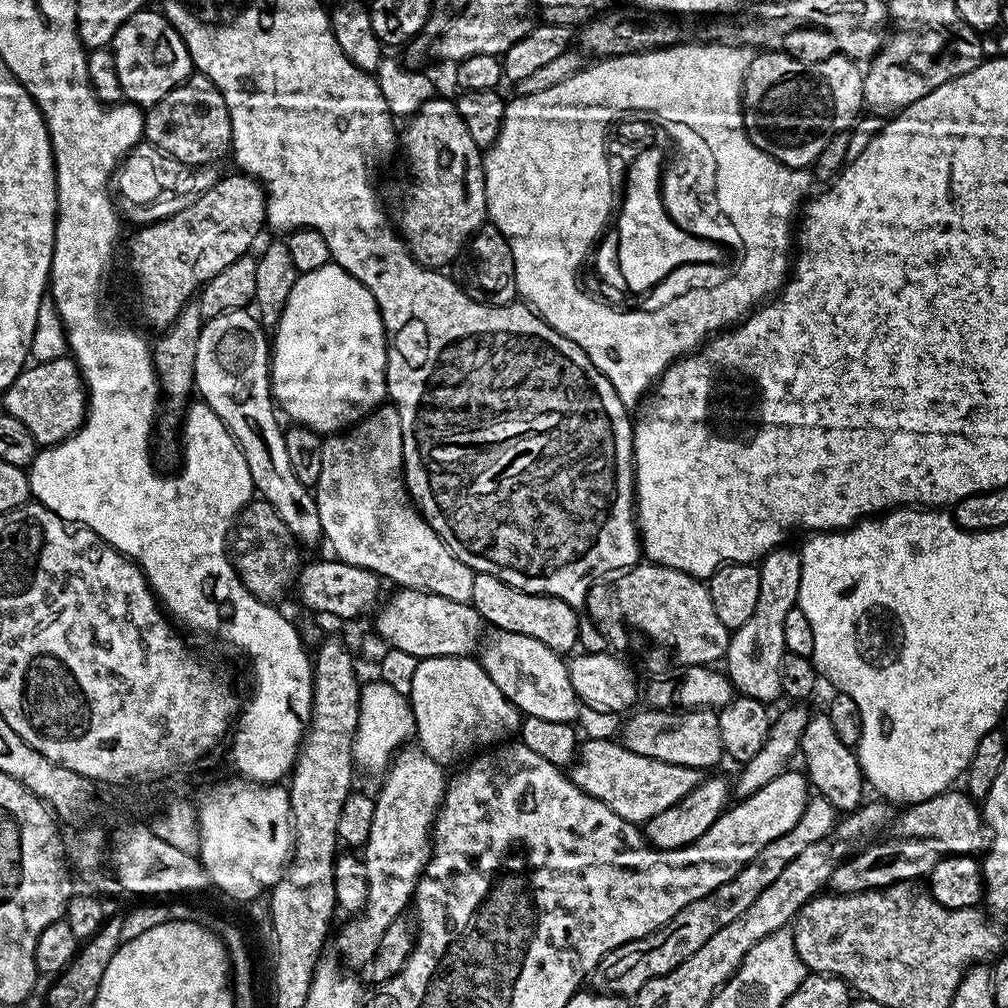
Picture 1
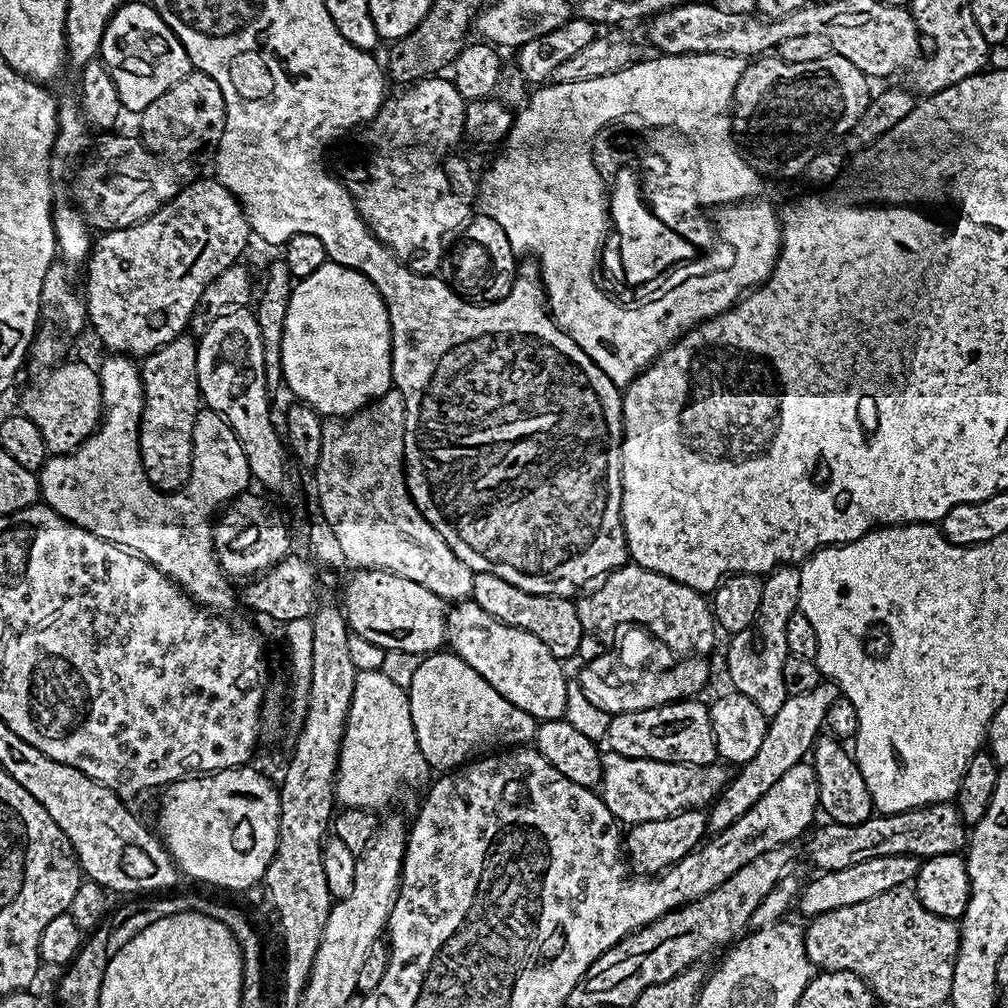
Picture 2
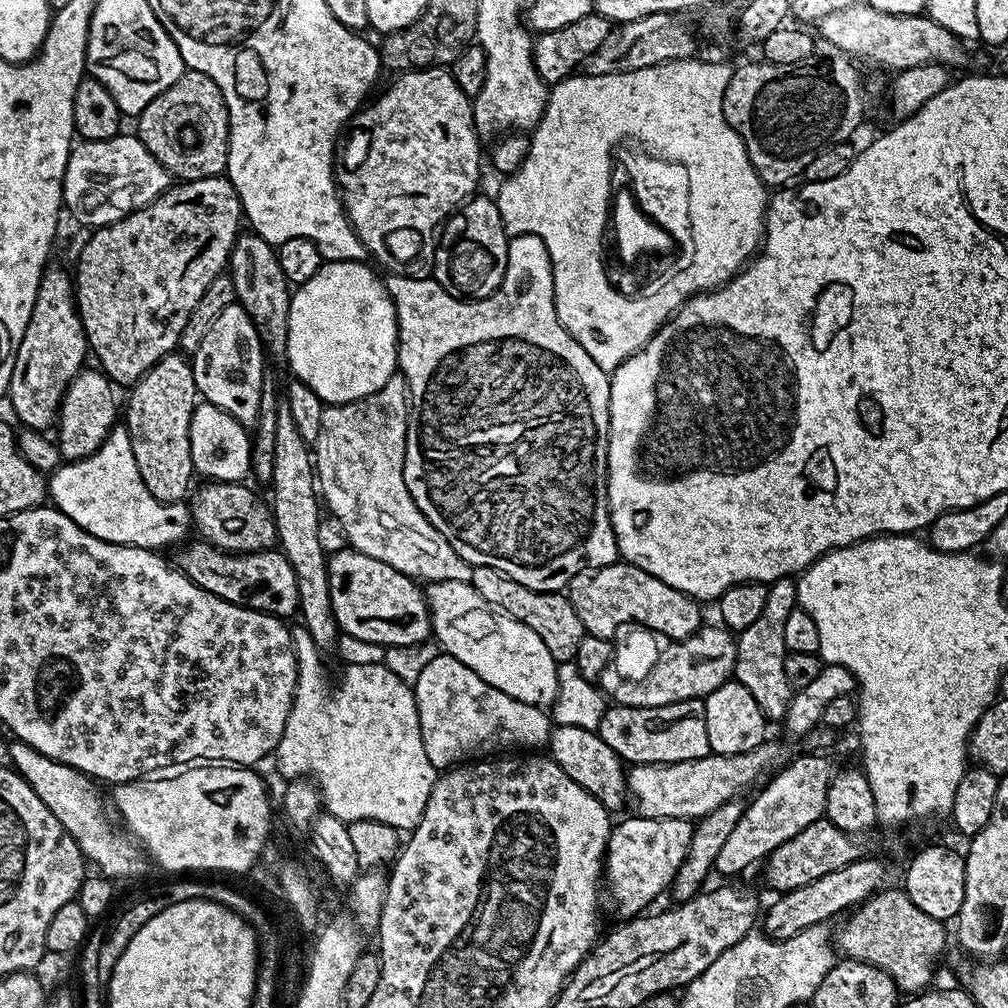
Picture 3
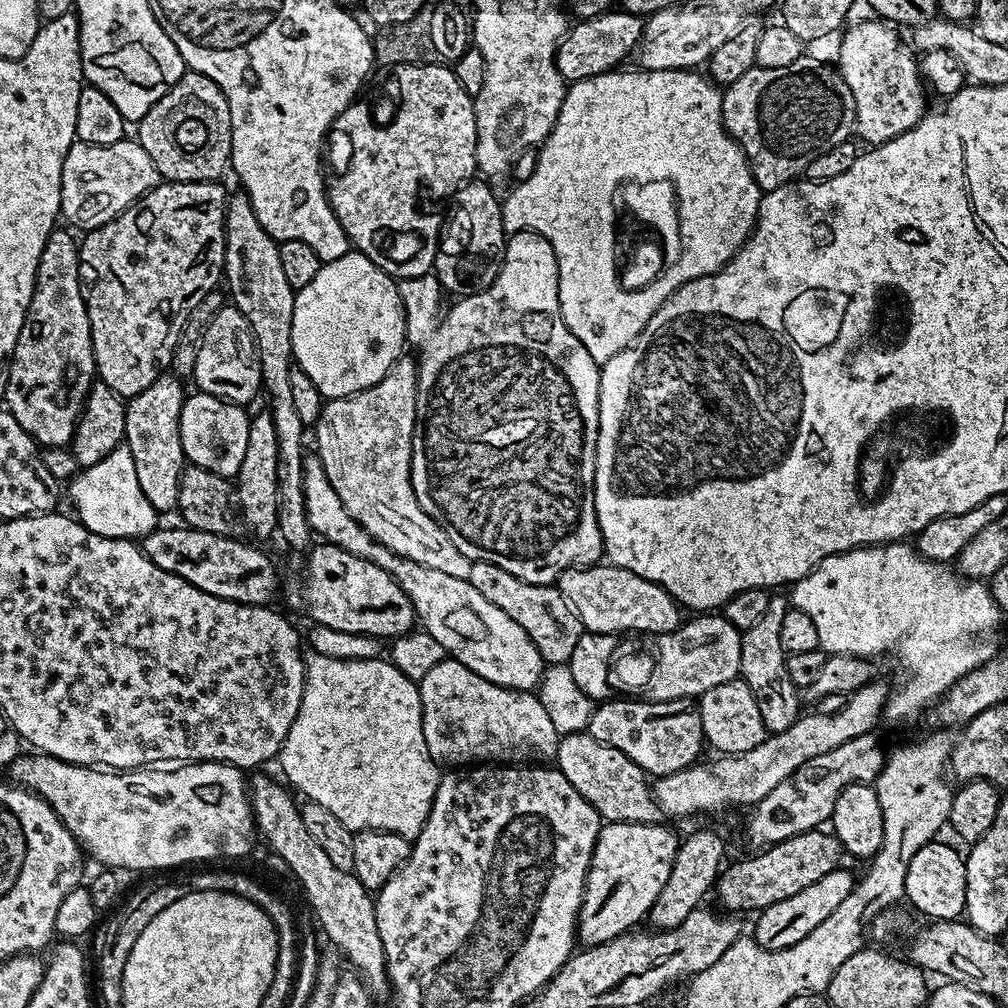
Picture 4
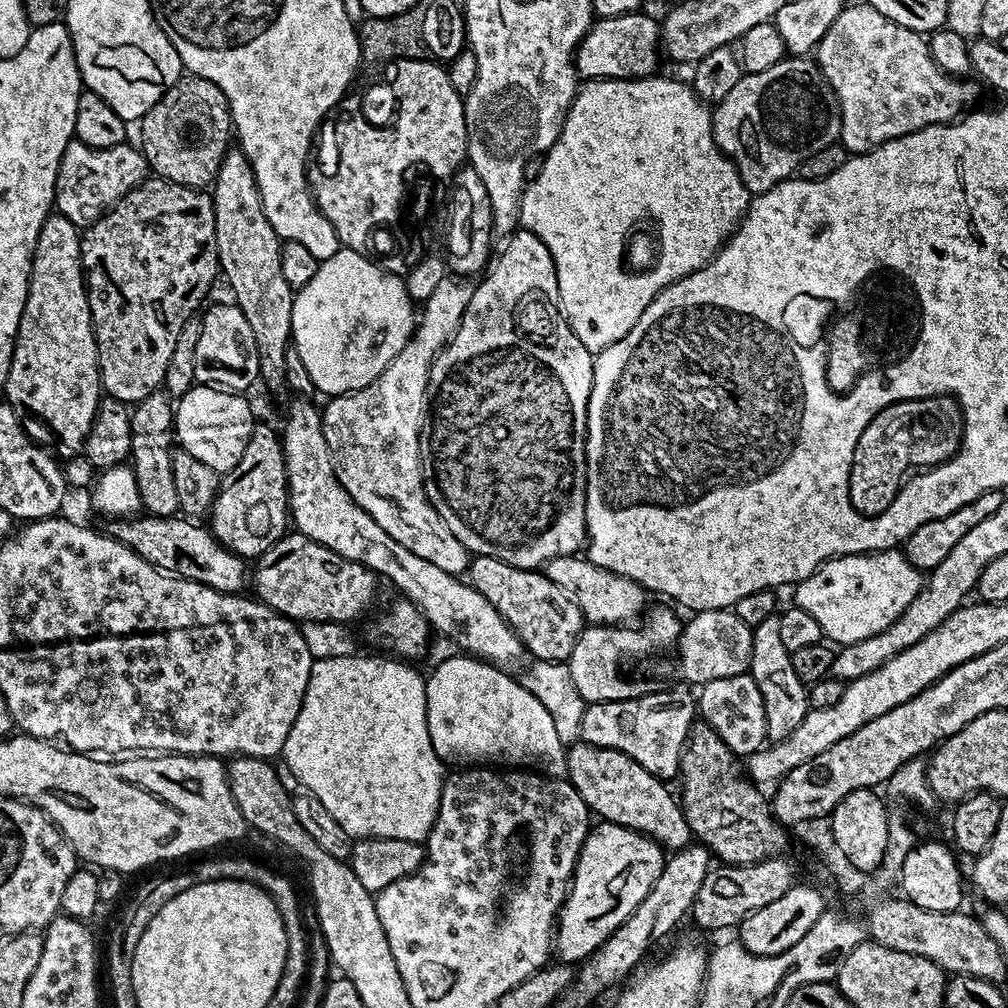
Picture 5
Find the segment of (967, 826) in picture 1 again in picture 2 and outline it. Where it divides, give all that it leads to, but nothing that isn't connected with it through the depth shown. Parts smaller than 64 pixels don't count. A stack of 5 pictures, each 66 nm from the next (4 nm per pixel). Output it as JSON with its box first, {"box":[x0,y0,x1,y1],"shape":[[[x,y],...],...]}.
{"box":[807,802,966,872],"shape":[[[952,802],[927,804],[921,808],[889,816],[873,814],[861,824],[824,822],[824,825],[818,828],[807,837],[807,840],[809,839],[808,860],[820,872],[846,870],[846,866],[866,862],[866,858],[945,856],[951,852],[959,853],[966,844],[966,825],[955,803]]]}

